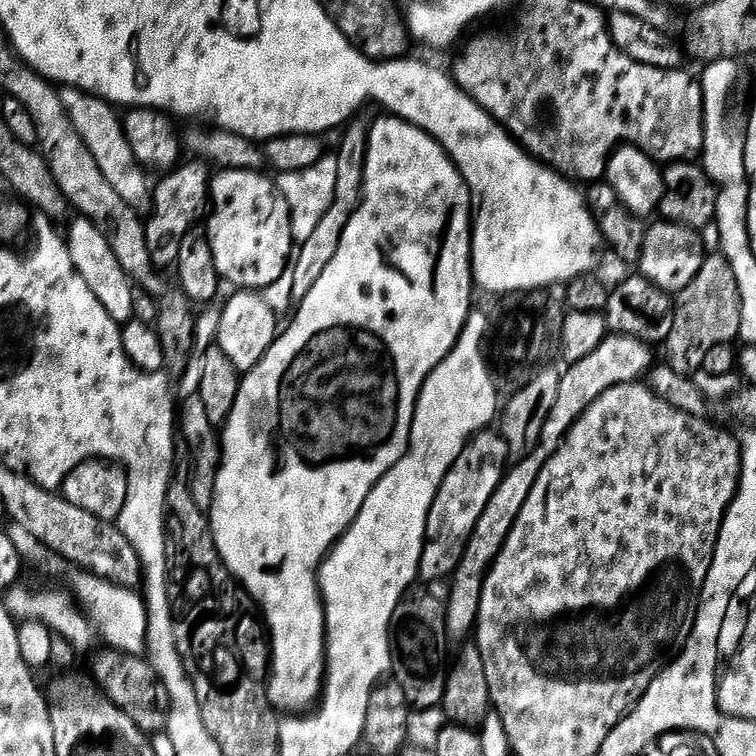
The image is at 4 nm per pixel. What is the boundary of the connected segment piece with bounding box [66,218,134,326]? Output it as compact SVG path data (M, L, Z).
M76 218L76 221L66 231L66 243L70 250L70 258L82 274L82 282L94 290L94 298L106 306L106 314L114 318L117 324L123 326L133 319L134 294L132 279L122 270L122 262L118 262L118 254L114 254L109 233L98 227L94 221L87 218Z

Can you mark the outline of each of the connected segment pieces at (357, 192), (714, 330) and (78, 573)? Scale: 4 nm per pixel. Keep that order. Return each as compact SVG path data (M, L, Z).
M356 118L343 129L344 137L340 140L340 150L336 154L338 160L338 180L336 182L335 197L326 210L326 214L318 223L313 235L306 242L299 245L295 260L291 267L292 284L291 300L294 304L304 302L307 294L313 289L314 283L322 276L323 270L330 264L330 259L334 258L334 253L338 250L338 242L343 240L345 227L351 223L352 216L360 204L363 196L364 183L364 163L368 153L368 129L369 121Z
M721 254L705 255L702 270L694 274L694 282L675 297L674 303L674 330L670 330L670 338L666 342L666 362L678 374L691 377L696 374L692 372L707 365L710 350L728 346L736 335L741 335L744 327L744 307L740 305L738 282L730 262Z
M12 524L7 529L8 537L16 543L16 549L20 556L36 568L41 568L48 576L64 576L68 583L67 591L71 599L78 605L79 611L83 612L88 623L105 640L109 649L117 652L128 652L131 656L143 657L144 631L148 625L148 612L144 609L144 601L139 591L131 588L118 588L109 580L99 580L92 572L83 571L75 566L70 567L67 560L62 559L56 552L52 552L26 526Z

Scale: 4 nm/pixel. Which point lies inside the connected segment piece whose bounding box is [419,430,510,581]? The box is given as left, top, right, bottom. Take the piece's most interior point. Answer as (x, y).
(470, 483)

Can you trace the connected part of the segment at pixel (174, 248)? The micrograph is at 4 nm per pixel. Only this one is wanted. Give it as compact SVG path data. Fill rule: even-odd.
M192 162L171 169L150 196L152 217L144 224L144 237L150 250L152 264L157 270L171 269L182 250L182 238L201 223L210 200L210 168L204 162ZM204 212L204 213L203 213ZM200 215L201 220L200 220Z

